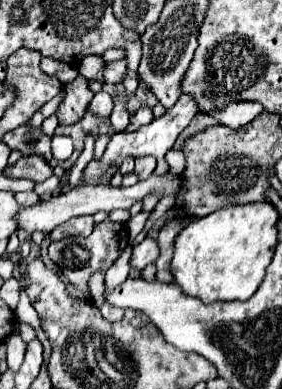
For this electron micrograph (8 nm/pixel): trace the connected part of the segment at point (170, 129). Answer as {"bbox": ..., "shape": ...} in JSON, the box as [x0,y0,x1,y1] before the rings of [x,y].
{"bbox":[83,93,199,185],"shape":[[[181,93],[181,97],[177,99],[177,103],[175,103],[171,109],[167,109],[165,115],[153,119],[149,125],[143,125],[141,129],[137,129],[137,131],[133,131],[133,133],[125,133],[125,131],[115,133],[115,135],[111,137],[109,145],[107,145],[107,151],[105,151],[103,159],[101,159],[101,161],[91,161],[91,163],[87,165],[85,175],[83,175],[83,185],[85,185],[85,183],[91,183],[91,181],[97,183],[97,181],[103,177],[103,173],[107,171],[109,165],[113,165],[113,163],[121,165],[121,161],[123,161],[127,155],[133,155],[133,157],[153,155],[158,161],[158,172],[156,172],[156,175],[164,175],[169,170],[169,165],[165,160],[165,153],[173,147],[173,143],[175,143],[175,139],[179,137],[179,133],[191,123],[191,119],[193,119],[197,113],[199,113],[199,107],[197,107],[195,99],[193,99],[191,95],[187,95],[187,93]]]}

